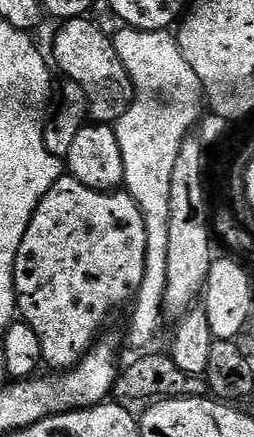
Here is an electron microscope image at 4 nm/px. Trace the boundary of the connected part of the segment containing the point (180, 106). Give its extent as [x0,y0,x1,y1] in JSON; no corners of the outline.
[112,27,202,291]

